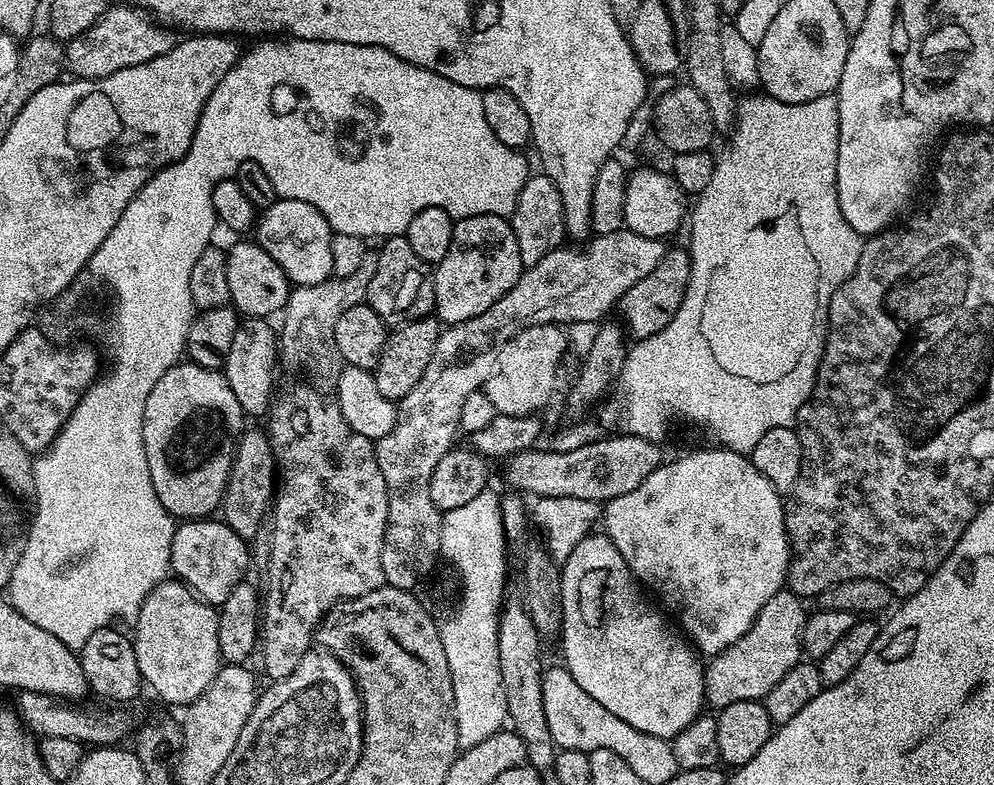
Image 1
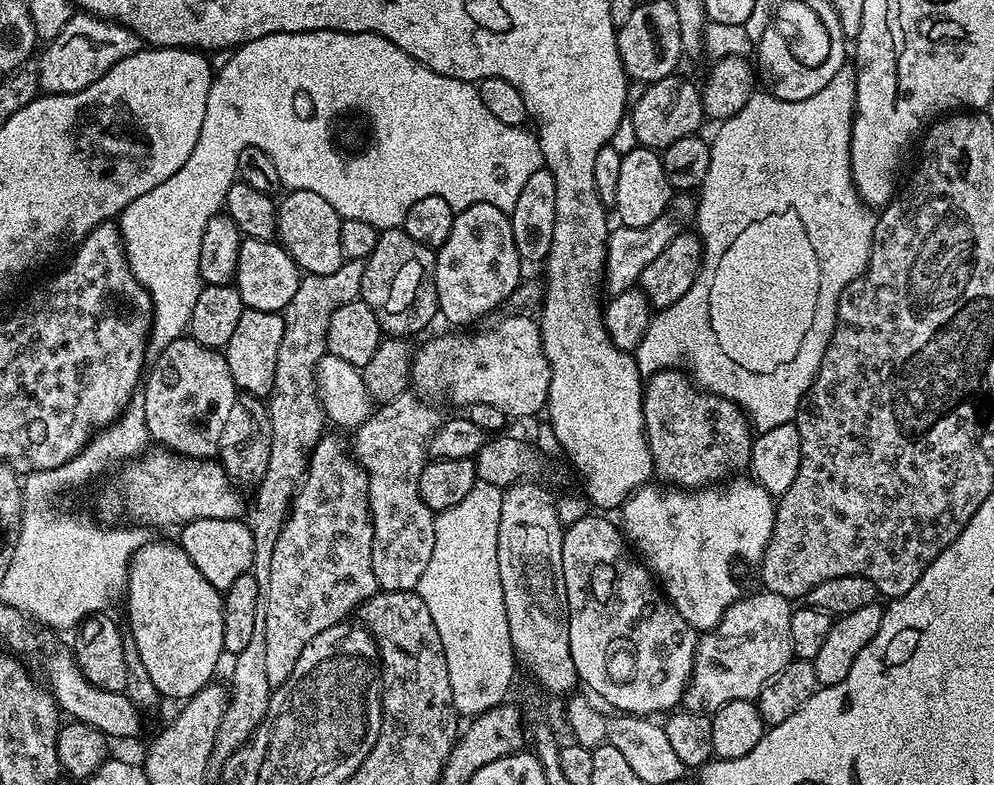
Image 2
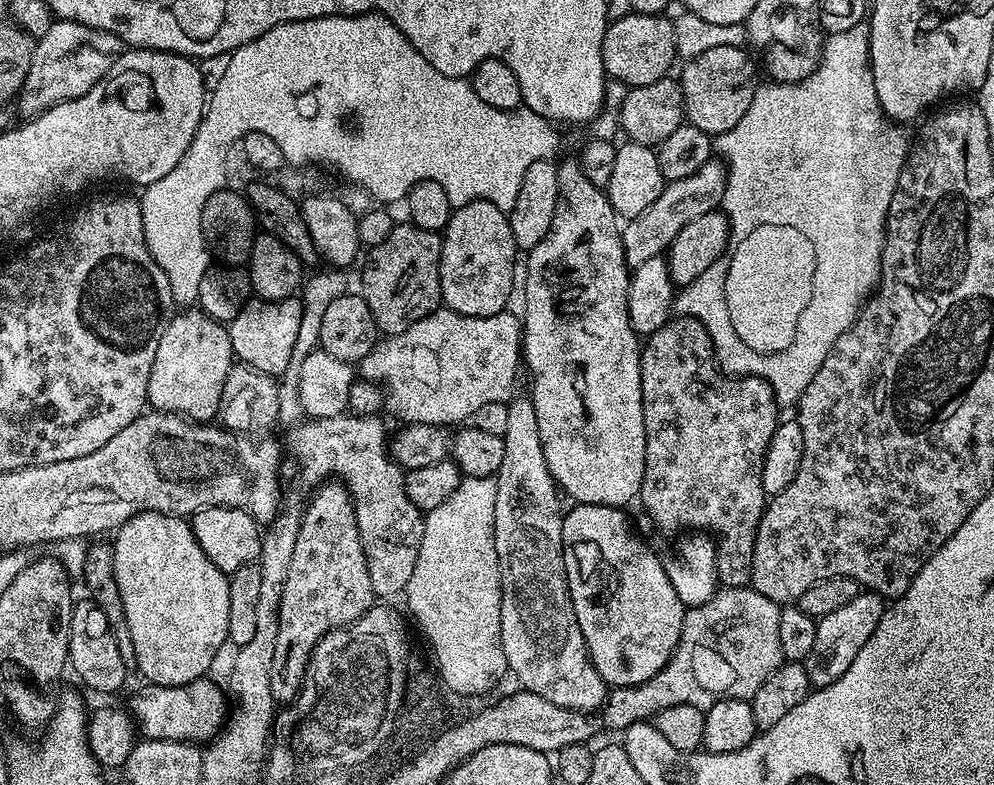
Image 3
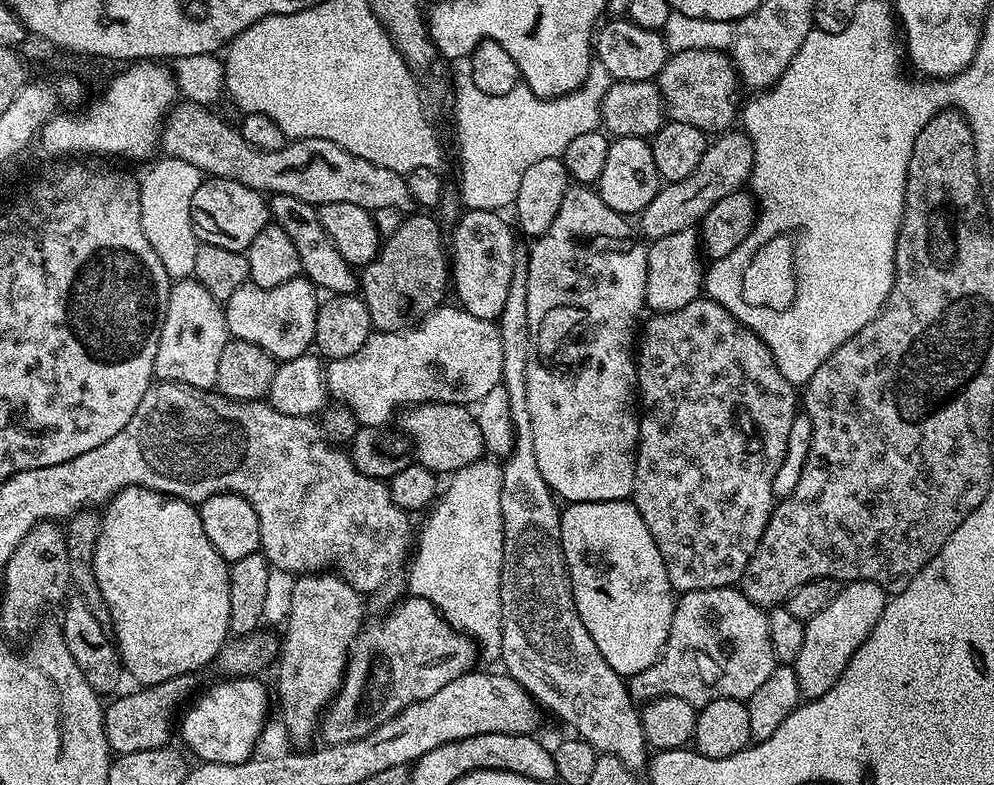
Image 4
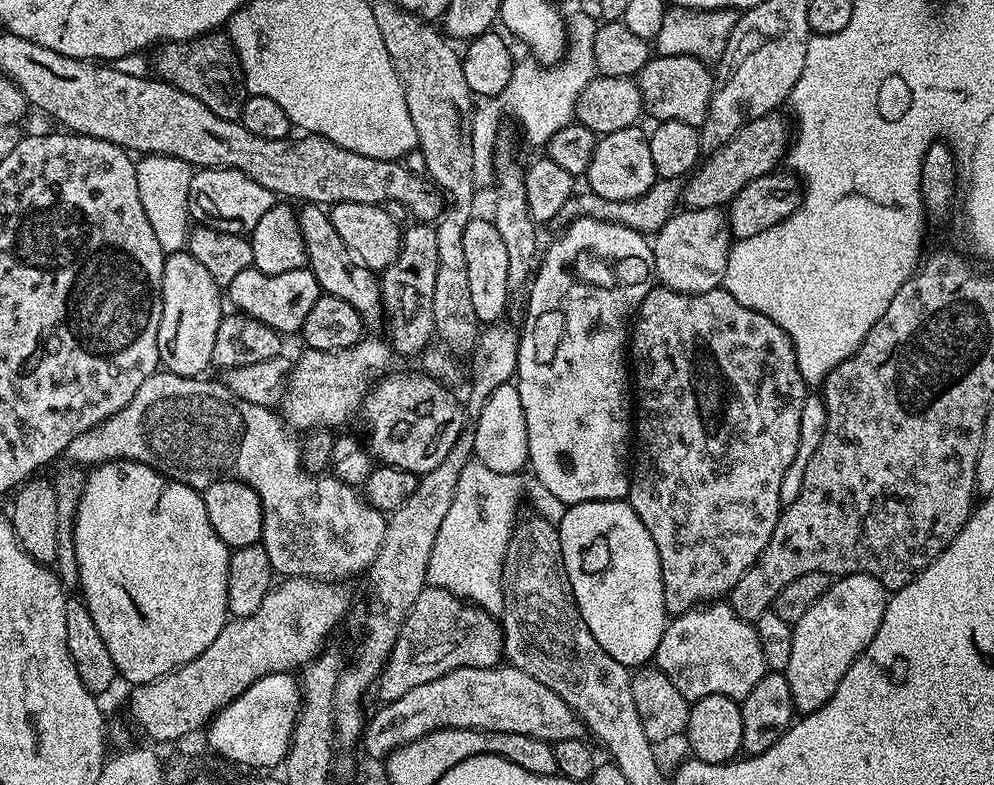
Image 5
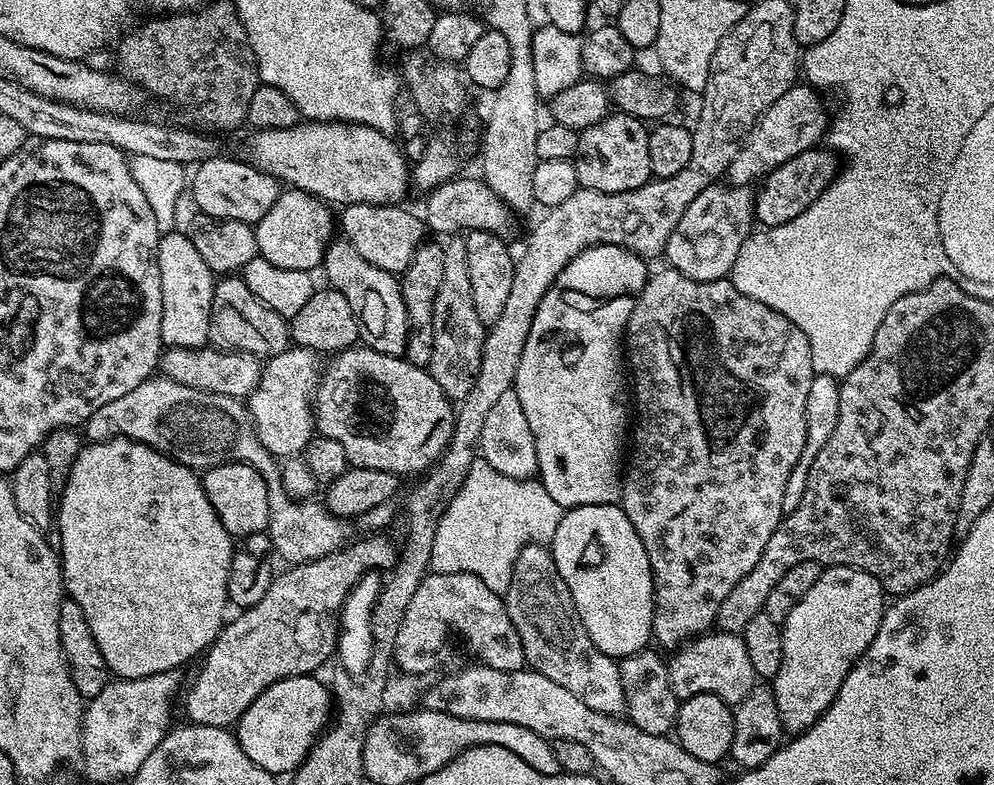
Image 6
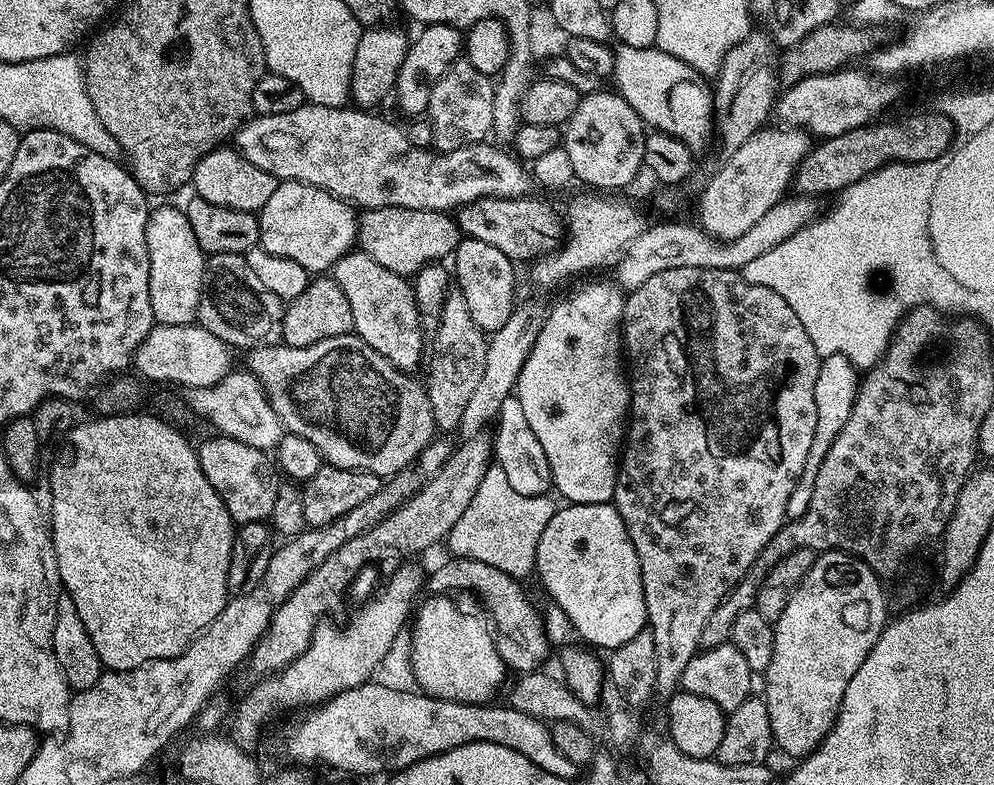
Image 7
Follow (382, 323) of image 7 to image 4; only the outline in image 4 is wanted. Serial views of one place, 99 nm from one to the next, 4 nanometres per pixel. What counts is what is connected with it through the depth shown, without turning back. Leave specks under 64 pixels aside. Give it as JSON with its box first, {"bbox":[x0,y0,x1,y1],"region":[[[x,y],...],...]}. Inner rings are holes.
{"bbox":[268,194,357,294],"region":[[[275,194],[268,200],[268,210],[275,224],[282,230],[286,230],[290,242],[294,242],[294,250],[298,250],[301,273],[307,279],[323,291],[325,288],[325,293],[328,294],[352,294],[357,291],[357,273],[353,265],[348,264],[346,258],[342,258],[342,254],[338,254],[338,246],[330,242],[320,221],[317,205],[302,202],[302,198],[294,198],[290,194]]]}

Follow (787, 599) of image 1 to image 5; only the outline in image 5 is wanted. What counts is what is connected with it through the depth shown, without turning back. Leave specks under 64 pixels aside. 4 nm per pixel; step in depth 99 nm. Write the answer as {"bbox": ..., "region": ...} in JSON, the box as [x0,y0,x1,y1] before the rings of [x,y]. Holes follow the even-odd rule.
{"bbox":[654,602,766,702],"region":[[[728,602],[701,604],[681,616],[671,617],[662,634],[662,642],[658,642],[654,664],[662,674],[666,674],[666,678],[670,678],[670,682],[674,682],[678,694],[689,702],[701,700],[710,694],[722,694],[737,702],[744,700],[766,671],[755,623],[743,620]]]}

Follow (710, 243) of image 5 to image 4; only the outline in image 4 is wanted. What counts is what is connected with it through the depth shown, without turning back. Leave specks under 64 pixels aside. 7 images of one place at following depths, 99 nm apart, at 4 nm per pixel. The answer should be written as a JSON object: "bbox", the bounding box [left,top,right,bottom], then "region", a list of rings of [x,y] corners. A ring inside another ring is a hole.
{"bbox":[644,229,706,313],"region":[[[693,229],[678,230],[678,234],[666,234],[666,238],[651,241],[647,249],[644,303],[649,309],[652,308],[653,313],[682,310],[682,306],[690,306],[690,302],[701,299],[706,264],[702,259],[699,235]]]}

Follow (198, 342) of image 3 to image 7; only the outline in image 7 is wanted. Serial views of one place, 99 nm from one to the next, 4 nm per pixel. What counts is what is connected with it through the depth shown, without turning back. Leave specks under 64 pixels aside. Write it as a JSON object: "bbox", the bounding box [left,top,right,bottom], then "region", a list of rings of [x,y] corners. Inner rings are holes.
{"bbox":[146,204,206,326],"region":[[[164,204],[161,208],[153,207],[146,222],[146,250],[150,254],[150,306],[152,318],[157,324],[182,326],[196,320],[196,311],[200,309],[200,295],[204,289],[204,266],[206,253],[198,246],[194,230],[190,230],[187,211],[183,207],[171,208]]]}

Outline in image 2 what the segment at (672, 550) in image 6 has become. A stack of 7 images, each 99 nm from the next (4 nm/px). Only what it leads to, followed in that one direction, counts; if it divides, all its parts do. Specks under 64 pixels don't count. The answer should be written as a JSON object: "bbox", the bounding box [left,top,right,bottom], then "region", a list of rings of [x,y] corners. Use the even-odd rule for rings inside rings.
{"bbox":[644,368,754,490],"region":[[[661,368],[659,372],[651,373],[644,385],[644,432],[648,435],[652,471],[664,479],[661,481],[665,485],[681,490],[716,486],[735,477],[739,468],[747,469],[751,465],[754,429],[738,405],[712,392],[705,392],[682,373],[675,368]]]}

